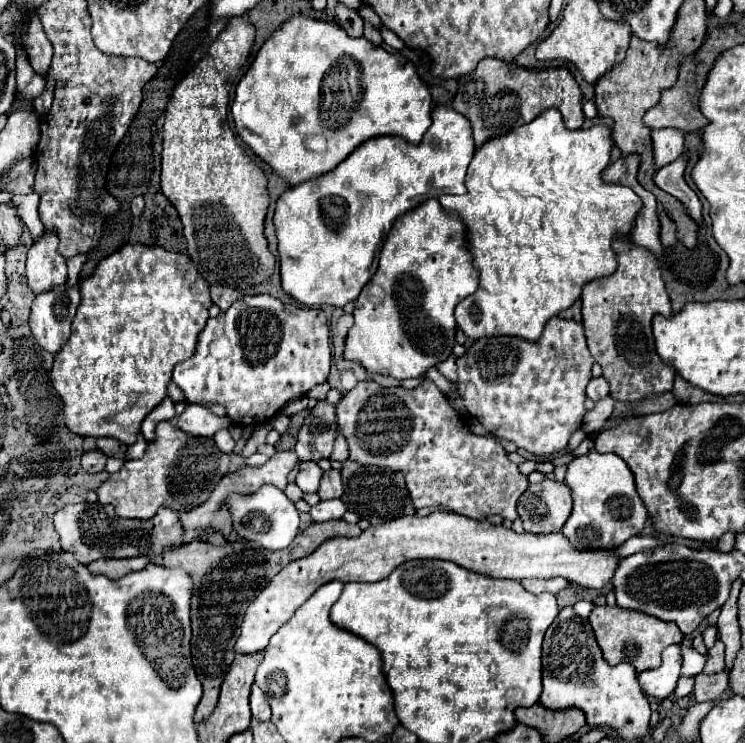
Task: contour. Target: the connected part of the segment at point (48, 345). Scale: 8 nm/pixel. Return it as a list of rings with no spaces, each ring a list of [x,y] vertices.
[[[79,283],[59,285],[35,297],[31,307],[31,333],[49,353],[57,353],[71,335],[71,321],[81,303]]]

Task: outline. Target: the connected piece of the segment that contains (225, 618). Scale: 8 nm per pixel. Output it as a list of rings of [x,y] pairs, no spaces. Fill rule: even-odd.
[[[337,519],[327,523],[311,523],[293,539],[289,549],[283,551],[265,551],[257,543],[247,541],[231,541],[225,545],[191,541],[163,553],[163,565],[171,567],[181,565],[193,579],[195,587],[191,597],[191,623],[193,623],[191,653],[193,653],[193,667],[203,683],[203,699],[195,711],[195,723],[201,723],[205,717],[209,717],[219,701],[219,687],[235,659],[233,645],[239,637],[243,613],[251,603],[251,599],[257,595],[257,591],[265,587],[269,579],[275,573],[279,573],[283,565],[313,553],[323,541],[333,537],[357,537],[357,535],[361,535],[359,525],[349,525],[347,521]]]

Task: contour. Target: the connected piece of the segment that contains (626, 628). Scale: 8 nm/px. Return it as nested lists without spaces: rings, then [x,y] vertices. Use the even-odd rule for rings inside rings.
[[[605,605],[605,607],[595,607],[589,615],[589,621],[595,631],[595,639],[605,655],[605,661],[609,665],[629,661],[637,669],[637,673],[661,665],[661,651],[673,643],[683,641],[683,635],[679,633],[677,625],[665,623],[651,615],[643,615],[639,611],[627,611],[627,609]]]

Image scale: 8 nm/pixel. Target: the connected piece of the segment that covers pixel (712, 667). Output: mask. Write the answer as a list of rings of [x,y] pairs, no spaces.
[[[717,639],[715,641],[715,645],[709,649],[709,653],[707,653],[707,663],[705,663],[705,673],[717,673],[717,671],[721,671],[723,667],[725,667],[725,645],[723,645],[723,641],[721,639]]]

